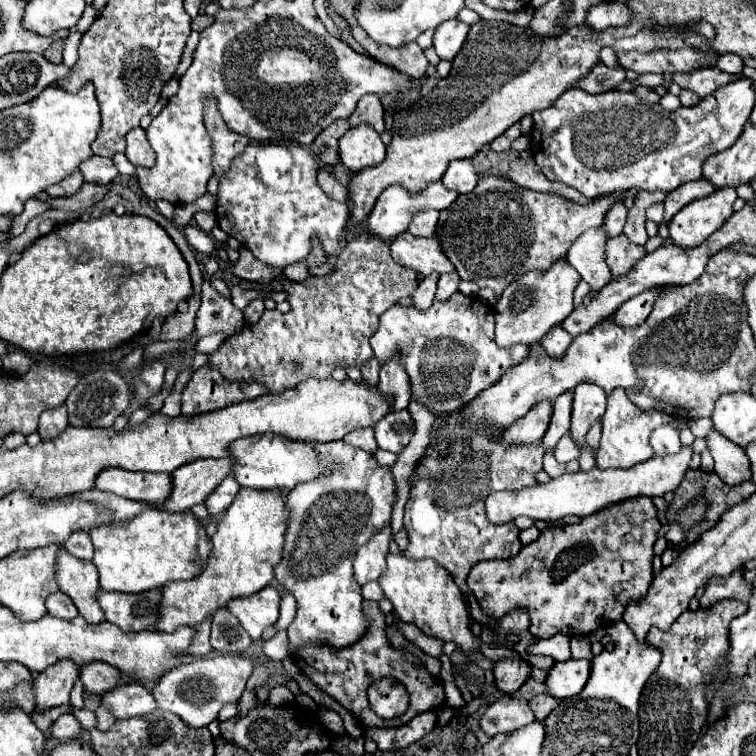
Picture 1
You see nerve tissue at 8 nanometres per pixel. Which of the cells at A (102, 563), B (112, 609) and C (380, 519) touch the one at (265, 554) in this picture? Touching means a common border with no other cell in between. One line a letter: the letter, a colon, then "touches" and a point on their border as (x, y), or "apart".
A: touches (200, 570)
B: touches (159, 608)
C: touches (284, 535)

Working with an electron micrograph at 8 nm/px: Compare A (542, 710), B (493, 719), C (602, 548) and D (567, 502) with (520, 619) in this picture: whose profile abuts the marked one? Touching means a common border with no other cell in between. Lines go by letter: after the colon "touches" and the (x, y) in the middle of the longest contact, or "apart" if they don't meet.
A: apart
B: apart
C: touches (485, 611)
D: touches (499, 491)

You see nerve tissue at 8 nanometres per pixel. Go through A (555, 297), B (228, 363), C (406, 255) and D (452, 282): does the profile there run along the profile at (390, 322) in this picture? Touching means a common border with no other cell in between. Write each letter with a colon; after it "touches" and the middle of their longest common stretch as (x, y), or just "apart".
A: touches (494, 334)
B: touches (377, 328)
C: apart
D: touches (447, 299)

